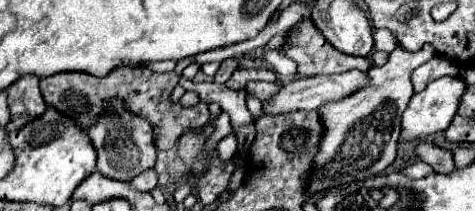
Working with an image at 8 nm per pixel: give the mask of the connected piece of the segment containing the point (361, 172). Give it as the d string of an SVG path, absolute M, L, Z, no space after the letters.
M427 43L419 51L403 51L403 47L397 47L385 65L371 67L367 71L371 77L369 87L337 103L327 103L319 109L325 125L325 137L319 145L319 153L315 155L313 173L307 185L309 195L351 181L375 177L395 161L397 139L401 133L401 115L409 99L413 97L411 73L435 55L437 51L431 43Z

